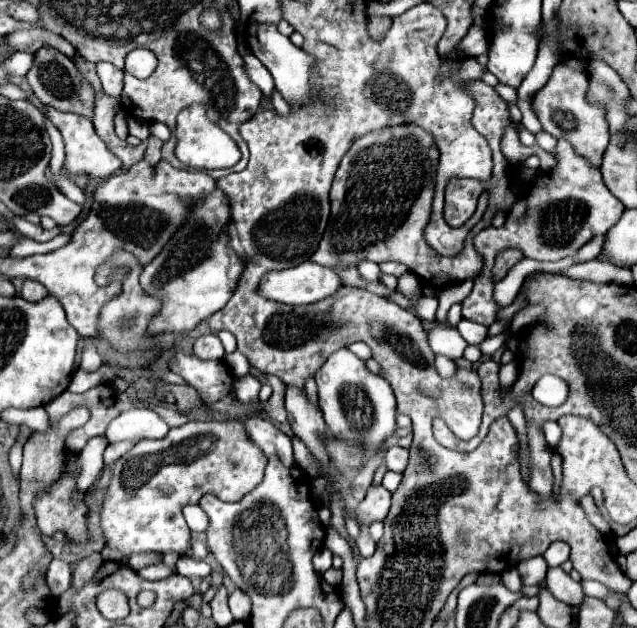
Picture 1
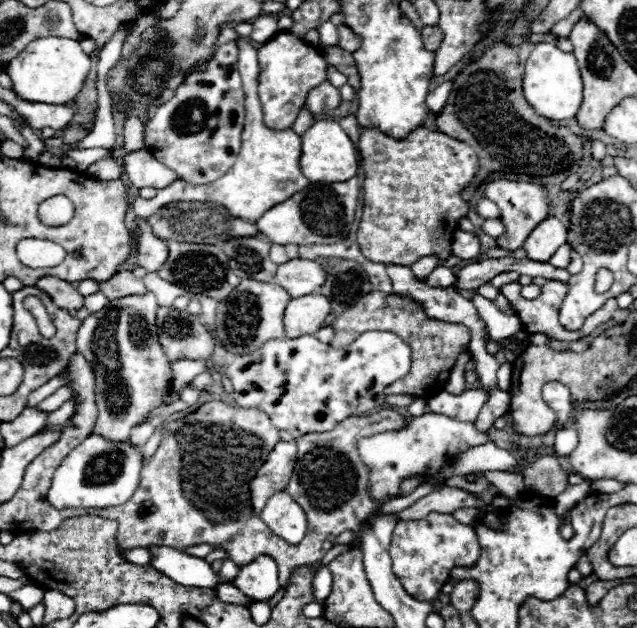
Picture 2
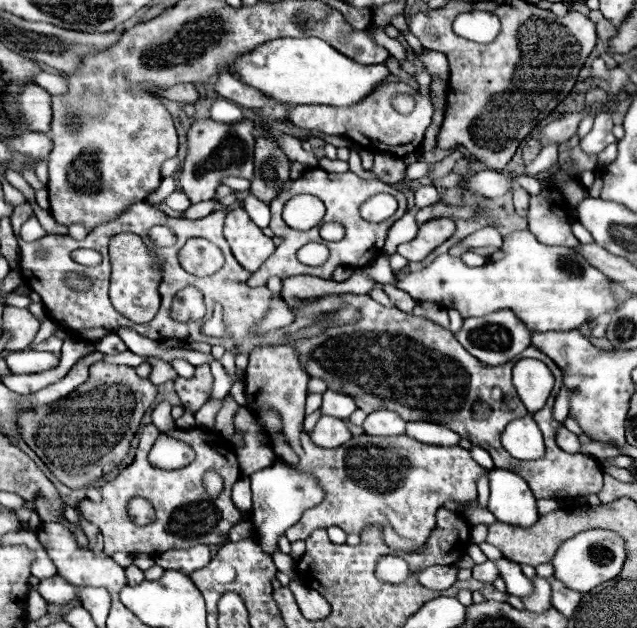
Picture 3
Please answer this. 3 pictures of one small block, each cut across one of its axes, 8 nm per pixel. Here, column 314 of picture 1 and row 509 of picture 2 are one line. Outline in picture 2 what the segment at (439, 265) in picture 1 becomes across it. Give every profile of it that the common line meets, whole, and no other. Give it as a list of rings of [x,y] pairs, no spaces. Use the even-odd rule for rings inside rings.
[[[282,442],[276,444],[276,448],[268,454],[268,460],[260,466],[256,476],[250,482],[250,500],[252,500],[252,512],[258,516],[262,508],[266,506],[266,500],[284,490],[290,482],[294,464],[296,464],[296,442]]]

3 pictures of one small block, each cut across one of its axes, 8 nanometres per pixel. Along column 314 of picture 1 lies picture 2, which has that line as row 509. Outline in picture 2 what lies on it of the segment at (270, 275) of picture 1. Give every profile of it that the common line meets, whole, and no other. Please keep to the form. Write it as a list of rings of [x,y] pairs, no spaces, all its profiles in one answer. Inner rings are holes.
[[[276,492],[270,496],[260,518],[276,536],[288,544],[300,544],[308,530],[304,510],[286,492]]]

